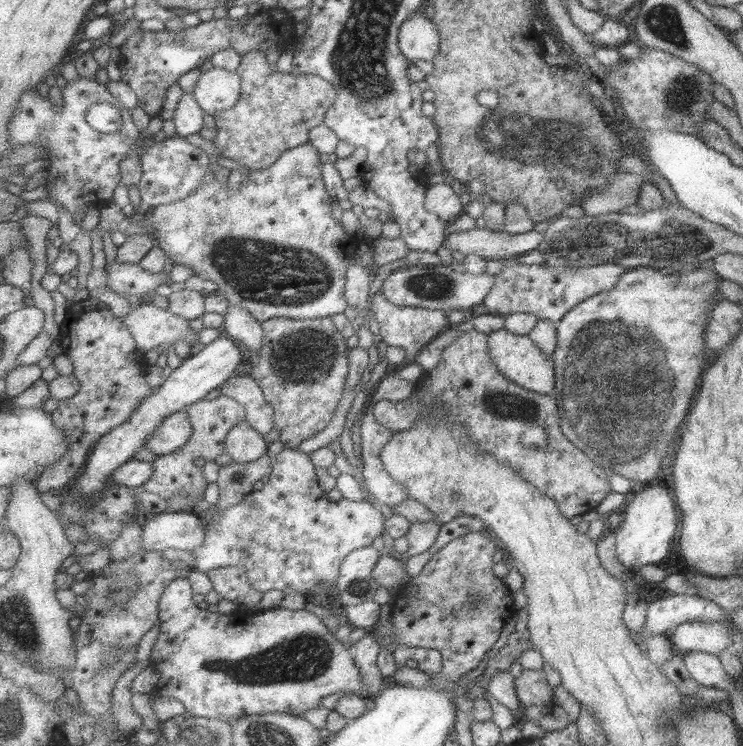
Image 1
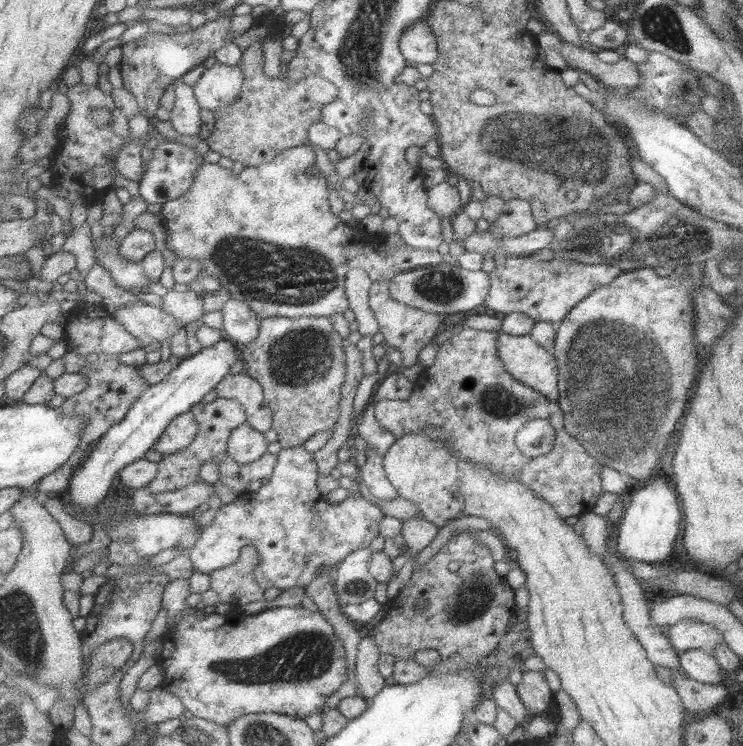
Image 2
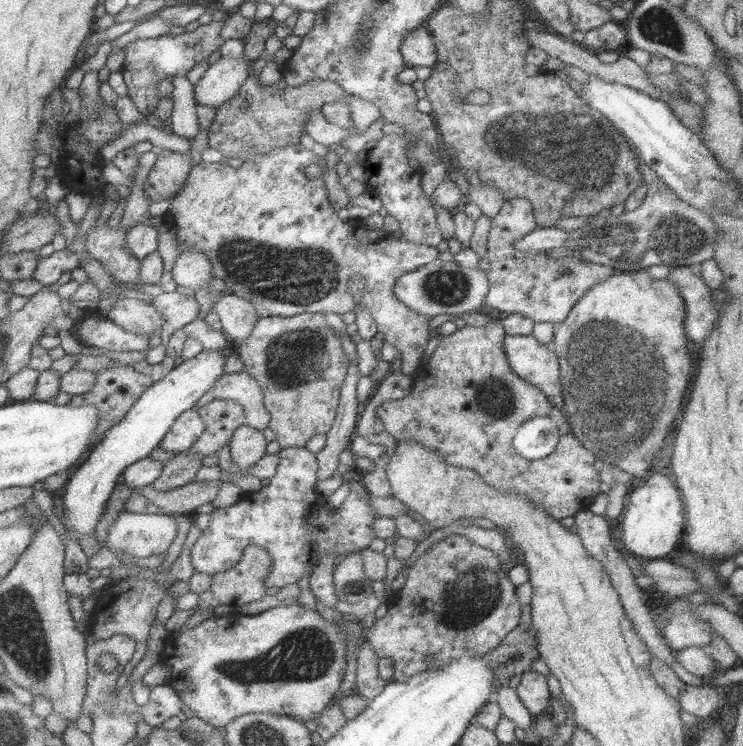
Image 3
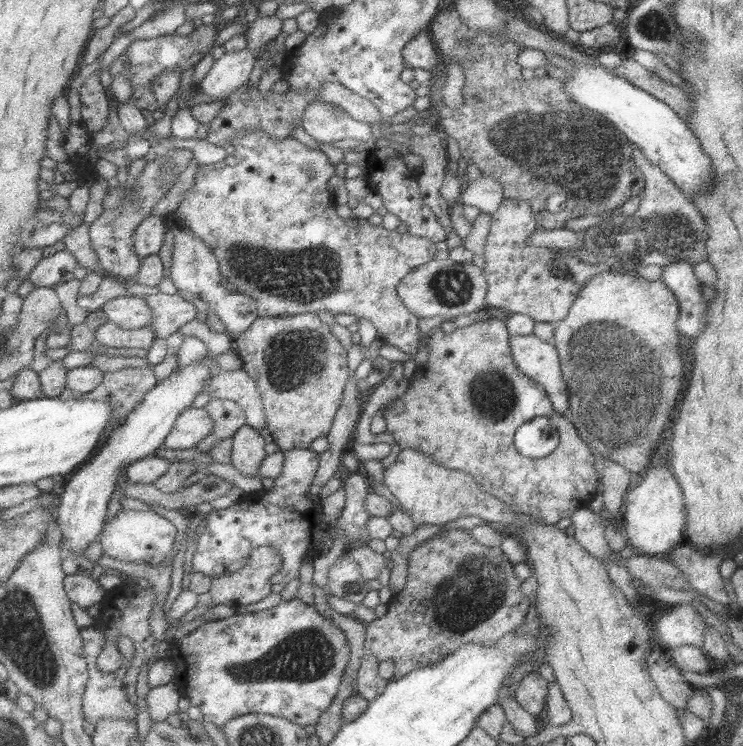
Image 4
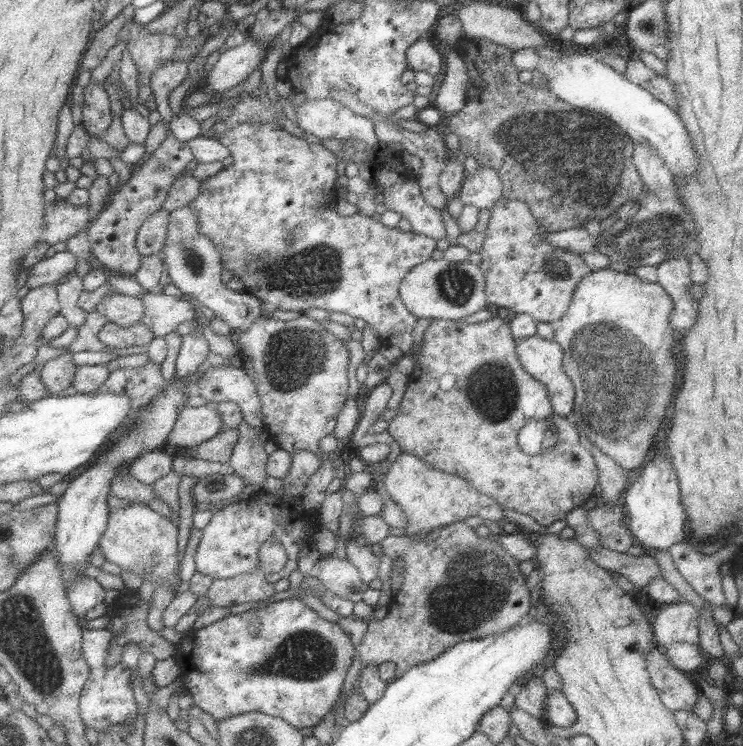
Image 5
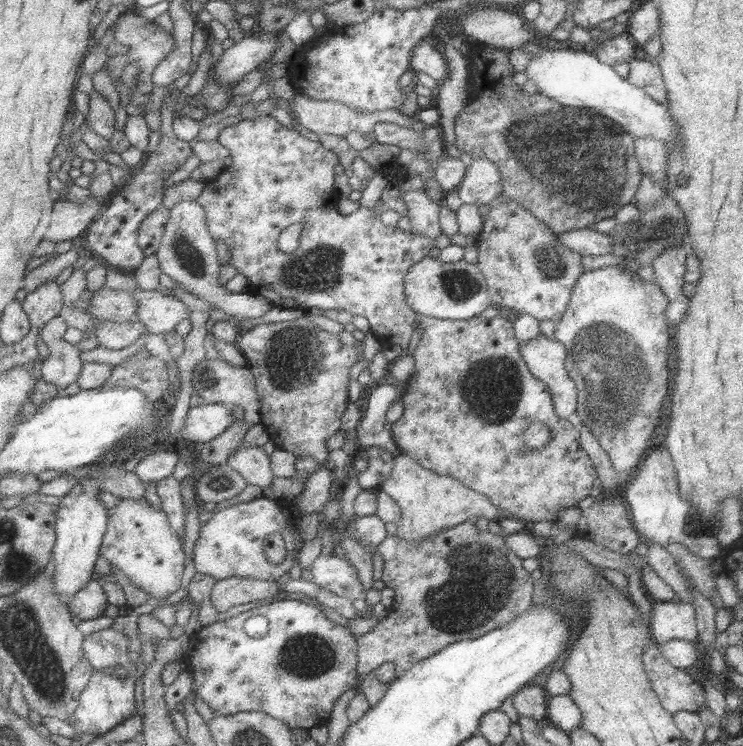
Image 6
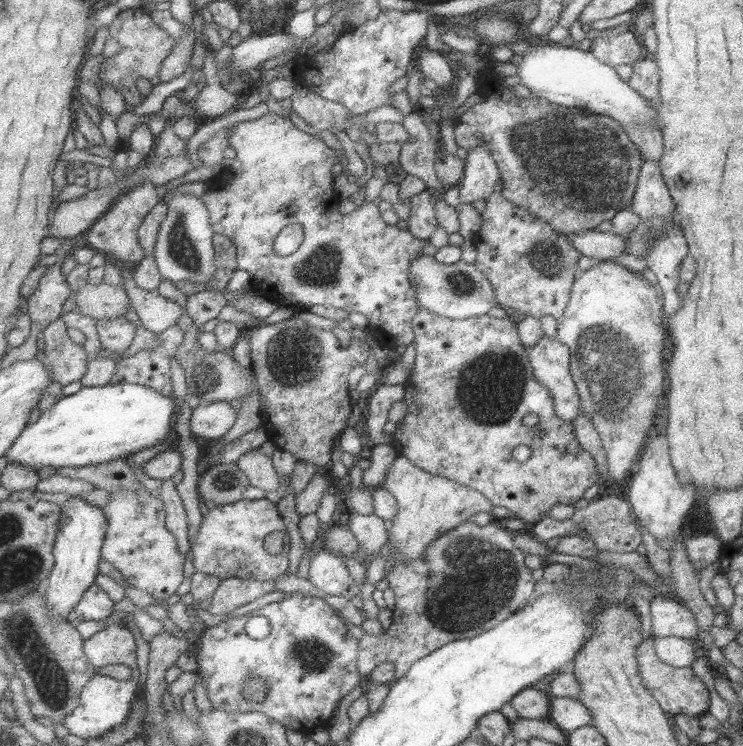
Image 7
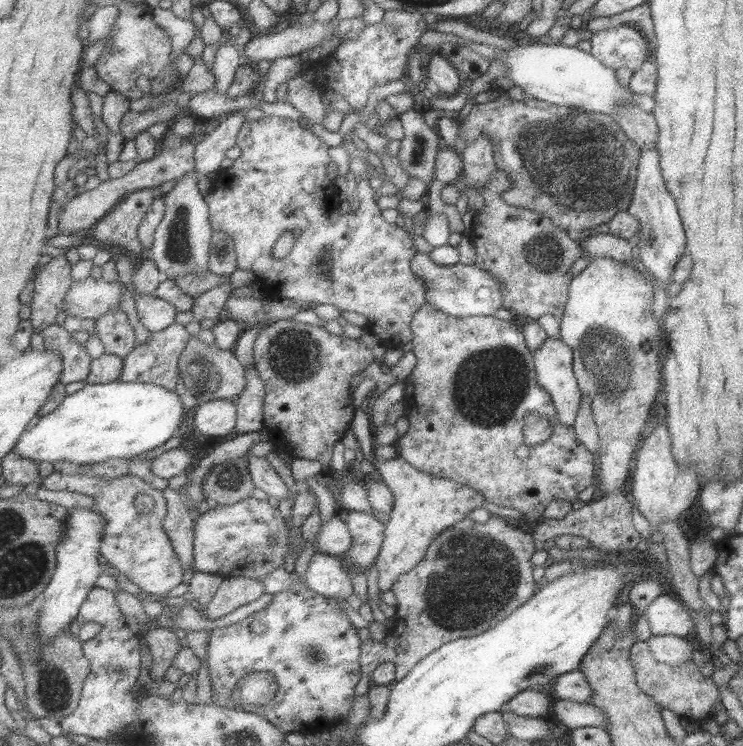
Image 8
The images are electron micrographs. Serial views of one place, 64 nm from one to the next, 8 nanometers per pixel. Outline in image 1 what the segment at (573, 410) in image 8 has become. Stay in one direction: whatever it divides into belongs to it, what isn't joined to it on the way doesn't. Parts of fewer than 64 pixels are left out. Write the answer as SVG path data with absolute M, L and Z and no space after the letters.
M501 328L487 335L486 351L491 364L510 382L537 394L553 392L552 358L545 356L526 335L517 335Z

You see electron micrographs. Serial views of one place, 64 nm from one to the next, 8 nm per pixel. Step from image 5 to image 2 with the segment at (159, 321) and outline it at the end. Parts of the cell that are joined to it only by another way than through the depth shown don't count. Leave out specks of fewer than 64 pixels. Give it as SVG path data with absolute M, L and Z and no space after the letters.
M169 290L168 294L163 296L163 304L161 307L165 309L167 314L175 316L179 320L182 327L187 324L202 319L203 313L203 300L197 292L175 292Z

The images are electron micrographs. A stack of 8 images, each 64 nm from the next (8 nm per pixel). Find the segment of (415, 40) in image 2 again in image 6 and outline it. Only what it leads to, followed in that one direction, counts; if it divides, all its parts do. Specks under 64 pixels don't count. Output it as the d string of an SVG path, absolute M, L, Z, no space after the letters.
M421 40L412 48L412 56L409 58L409 66L415 72L424 72L438 84L447 76L445 60L443 56L427 41Z

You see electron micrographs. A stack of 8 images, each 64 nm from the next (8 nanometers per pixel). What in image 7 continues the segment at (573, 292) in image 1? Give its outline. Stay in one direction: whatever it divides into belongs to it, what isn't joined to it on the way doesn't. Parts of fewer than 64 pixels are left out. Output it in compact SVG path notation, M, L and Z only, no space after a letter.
M501 184L496 185L484 201L485 209L480 214L482 223L473 238L476 249L475 269L489 281L498 306L507 306L509 310L517 310L535 319L551 316L559 320L568 304L569 292L578 274L575 271L581 255L573 249L569 236L555 232L543 219L507 200L500 190Z

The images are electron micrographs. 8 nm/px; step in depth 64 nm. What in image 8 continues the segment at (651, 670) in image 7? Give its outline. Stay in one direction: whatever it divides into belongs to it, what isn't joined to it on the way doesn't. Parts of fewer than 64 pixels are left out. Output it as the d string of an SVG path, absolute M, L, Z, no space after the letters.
M647 641L634 642L630 648L630 661L633 665L637 686L649 695L653 702L666 708L680 717L687 717L699 723L706 718L713 719L711 710L715 703L720 702L719 689L714 686L711 677L703 677L697 671L693 661L684 662L679 666L669 666L653 658Z

